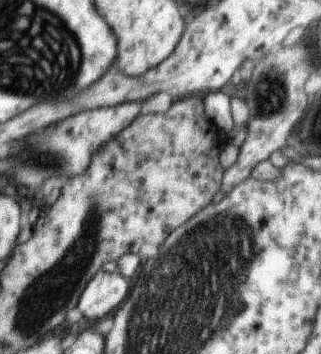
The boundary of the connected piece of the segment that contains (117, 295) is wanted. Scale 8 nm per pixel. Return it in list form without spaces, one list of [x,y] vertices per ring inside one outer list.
[[[100,269],[92,277],[91,282],[87,283],[76,309],[84,318],[98,320],[110,314],[114,308],[118,308],[124,300],[127,300],[126,296],[130,296],[128,292],[132,291],[132,284],[128,284],[128,280],[120,274],[120,271],[111,274]]]

